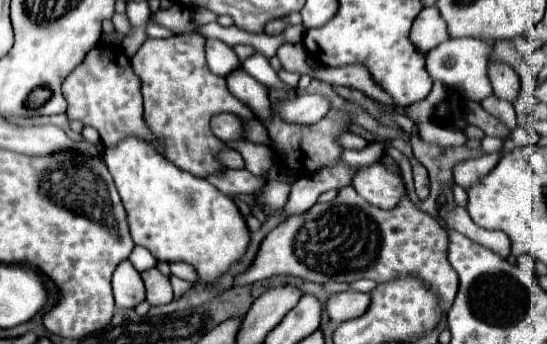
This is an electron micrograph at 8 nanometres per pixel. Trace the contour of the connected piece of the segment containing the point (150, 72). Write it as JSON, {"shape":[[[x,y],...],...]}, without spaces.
{"shape":[[[183,33],[167,39],[147,39],[133,55],[131,67],[141,79],[145,123],[151,133],[163,141],[165,159],[197,177],[223,169],[215,159],[215,153],[225,149],[225,143],[213,137],[209,117],[221,111],[231,111],[243,119],[253,119],[255,115],[245,103],[229,93],[223,77],[209,71],[205,61],[205,37],[199,33]]]}

